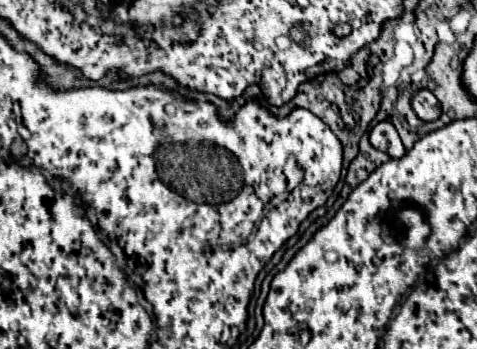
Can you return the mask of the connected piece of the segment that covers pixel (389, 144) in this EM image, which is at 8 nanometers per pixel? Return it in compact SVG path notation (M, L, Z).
M388 121L378 123L378 125L370 131L370 143L372 143L376 149L388 153L388 155L394 157L394 159L400 159L400 157L404 155L404 145L398 143L396 129L394 129L394 125L388 123Z

